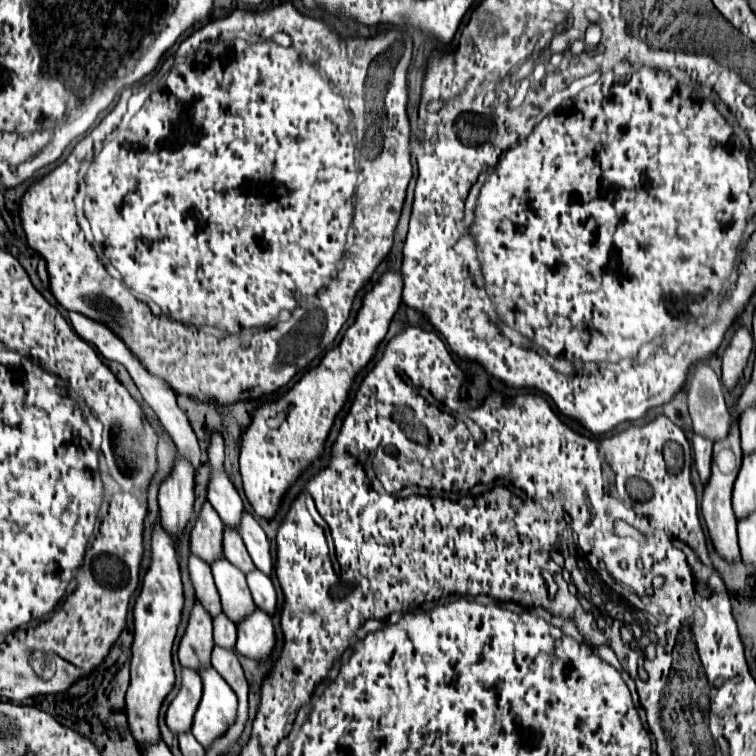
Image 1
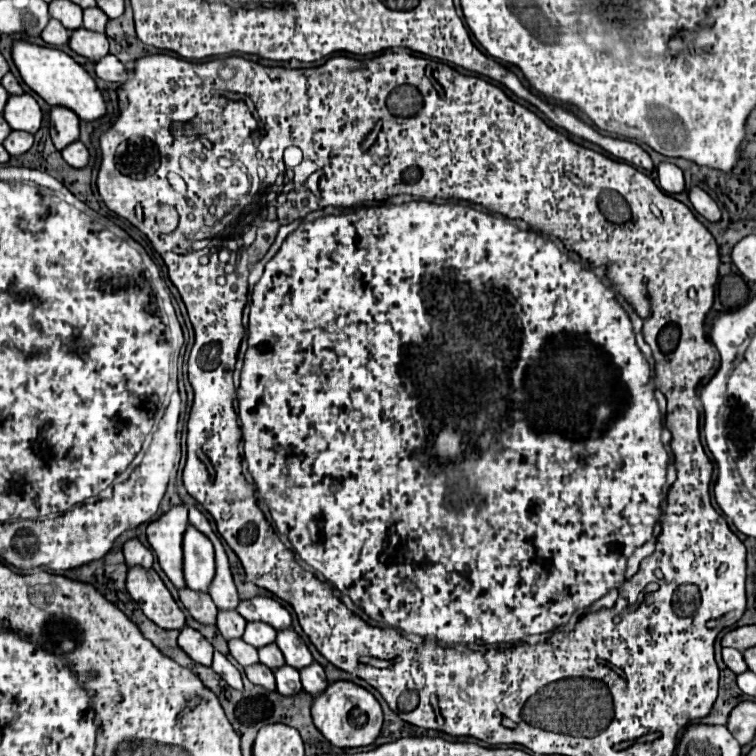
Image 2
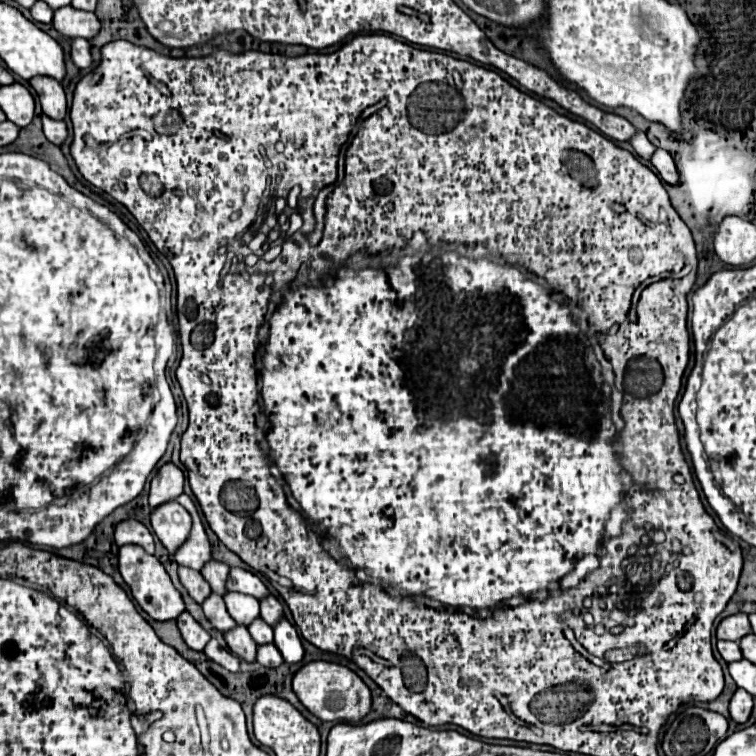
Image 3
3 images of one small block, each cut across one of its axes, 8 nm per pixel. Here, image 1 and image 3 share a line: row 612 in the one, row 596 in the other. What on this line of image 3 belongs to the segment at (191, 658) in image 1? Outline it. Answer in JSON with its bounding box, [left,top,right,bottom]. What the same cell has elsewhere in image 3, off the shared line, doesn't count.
[178,568,210,604]

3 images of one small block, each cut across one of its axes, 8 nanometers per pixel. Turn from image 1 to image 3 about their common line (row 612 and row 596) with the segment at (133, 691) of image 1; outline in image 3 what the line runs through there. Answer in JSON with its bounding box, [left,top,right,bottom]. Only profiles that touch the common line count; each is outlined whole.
[118,544,184,620]

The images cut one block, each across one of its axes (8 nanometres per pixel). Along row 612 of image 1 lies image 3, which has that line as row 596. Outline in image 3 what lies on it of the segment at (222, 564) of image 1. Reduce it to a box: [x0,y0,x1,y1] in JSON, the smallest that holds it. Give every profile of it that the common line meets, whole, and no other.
[224,592,260,626]

